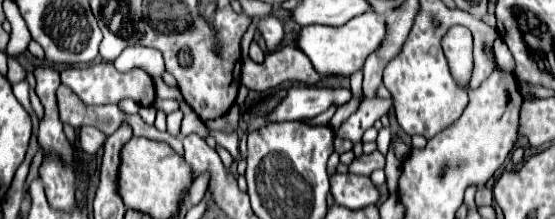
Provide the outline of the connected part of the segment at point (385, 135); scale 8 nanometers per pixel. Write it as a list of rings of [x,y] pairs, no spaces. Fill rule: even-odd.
[[[382,127],[378,131],[378,136],[376,139],[377,149],[383,154],[386,155],[389,150],[389,144],[391,139],[391,130],[389,127]]]

